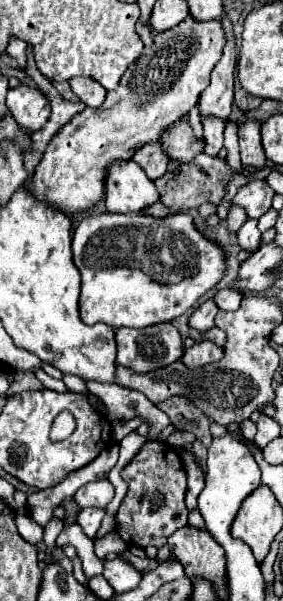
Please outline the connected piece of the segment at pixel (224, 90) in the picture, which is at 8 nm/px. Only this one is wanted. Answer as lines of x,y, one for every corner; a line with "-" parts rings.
229,16
221,18
227,44
223,48
223,58
211,72
211,84
201,94
201,116
213,114
221,120
227,120
233,106
233,84
235,84
235,66
237,66
237,50
235,50
235,34
233,22

